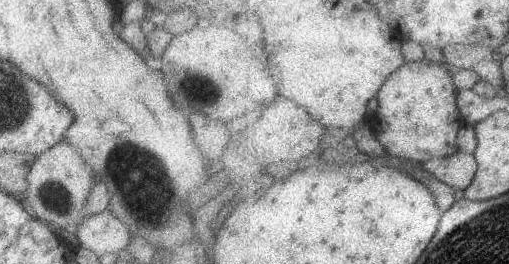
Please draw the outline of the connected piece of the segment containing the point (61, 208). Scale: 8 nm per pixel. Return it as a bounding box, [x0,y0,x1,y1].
[24,140,98,229]

